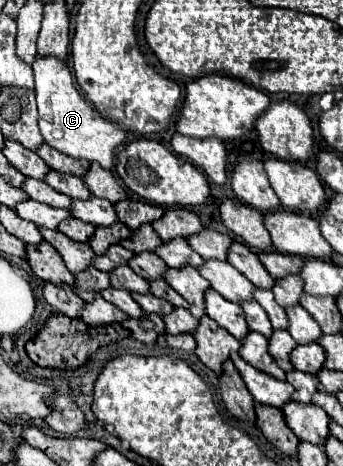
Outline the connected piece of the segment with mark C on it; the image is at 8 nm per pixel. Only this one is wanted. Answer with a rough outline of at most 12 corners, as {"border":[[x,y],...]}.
{"border":[[36,58],[44,142],[112,170],[126,142],[84,100],[66,64]]}

